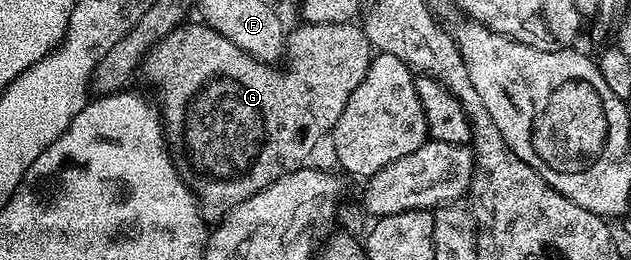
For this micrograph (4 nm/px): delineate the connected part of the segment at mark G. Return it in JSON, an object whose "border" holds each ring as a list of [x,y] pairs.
{"border":[[[304,22],[301,28],[291,29],[286,45],[288,72],[279,72],[279,67],[255,60],[205,23],[192,23],[181,24],[155,44],[144,56],[142,73],[156,87],[155,99],[172,163],[196,197],[205,221],[220,222],[234,206],[307,161],[304,159],[315,150],[316,143],[335,128],[350,94],[366,78],[374,49],[359,23]]]}

